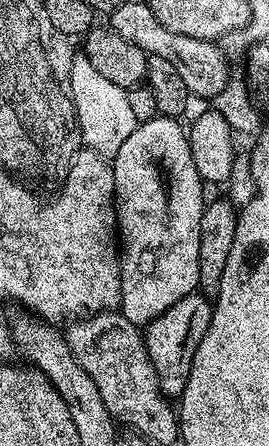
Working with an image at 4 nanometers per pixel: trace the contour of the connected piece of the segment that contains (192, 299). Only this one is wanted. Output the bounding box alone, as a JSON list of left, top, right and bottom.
[144,293,211,396]

